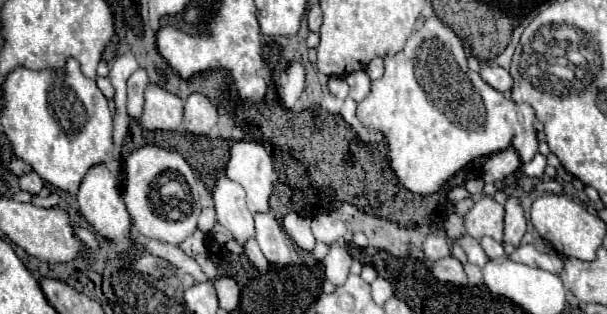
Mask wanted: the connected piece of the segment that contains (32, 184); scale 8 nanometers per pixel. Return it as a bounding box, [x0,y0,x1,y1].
[19,173,43,195]

